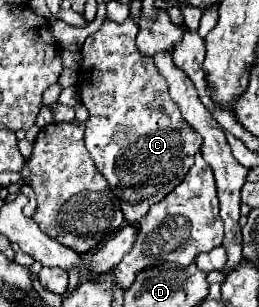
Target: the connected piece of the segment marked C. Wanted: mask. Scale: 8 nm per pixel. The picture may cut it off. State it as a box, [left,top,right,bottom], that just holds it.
[78,20,202,224]

